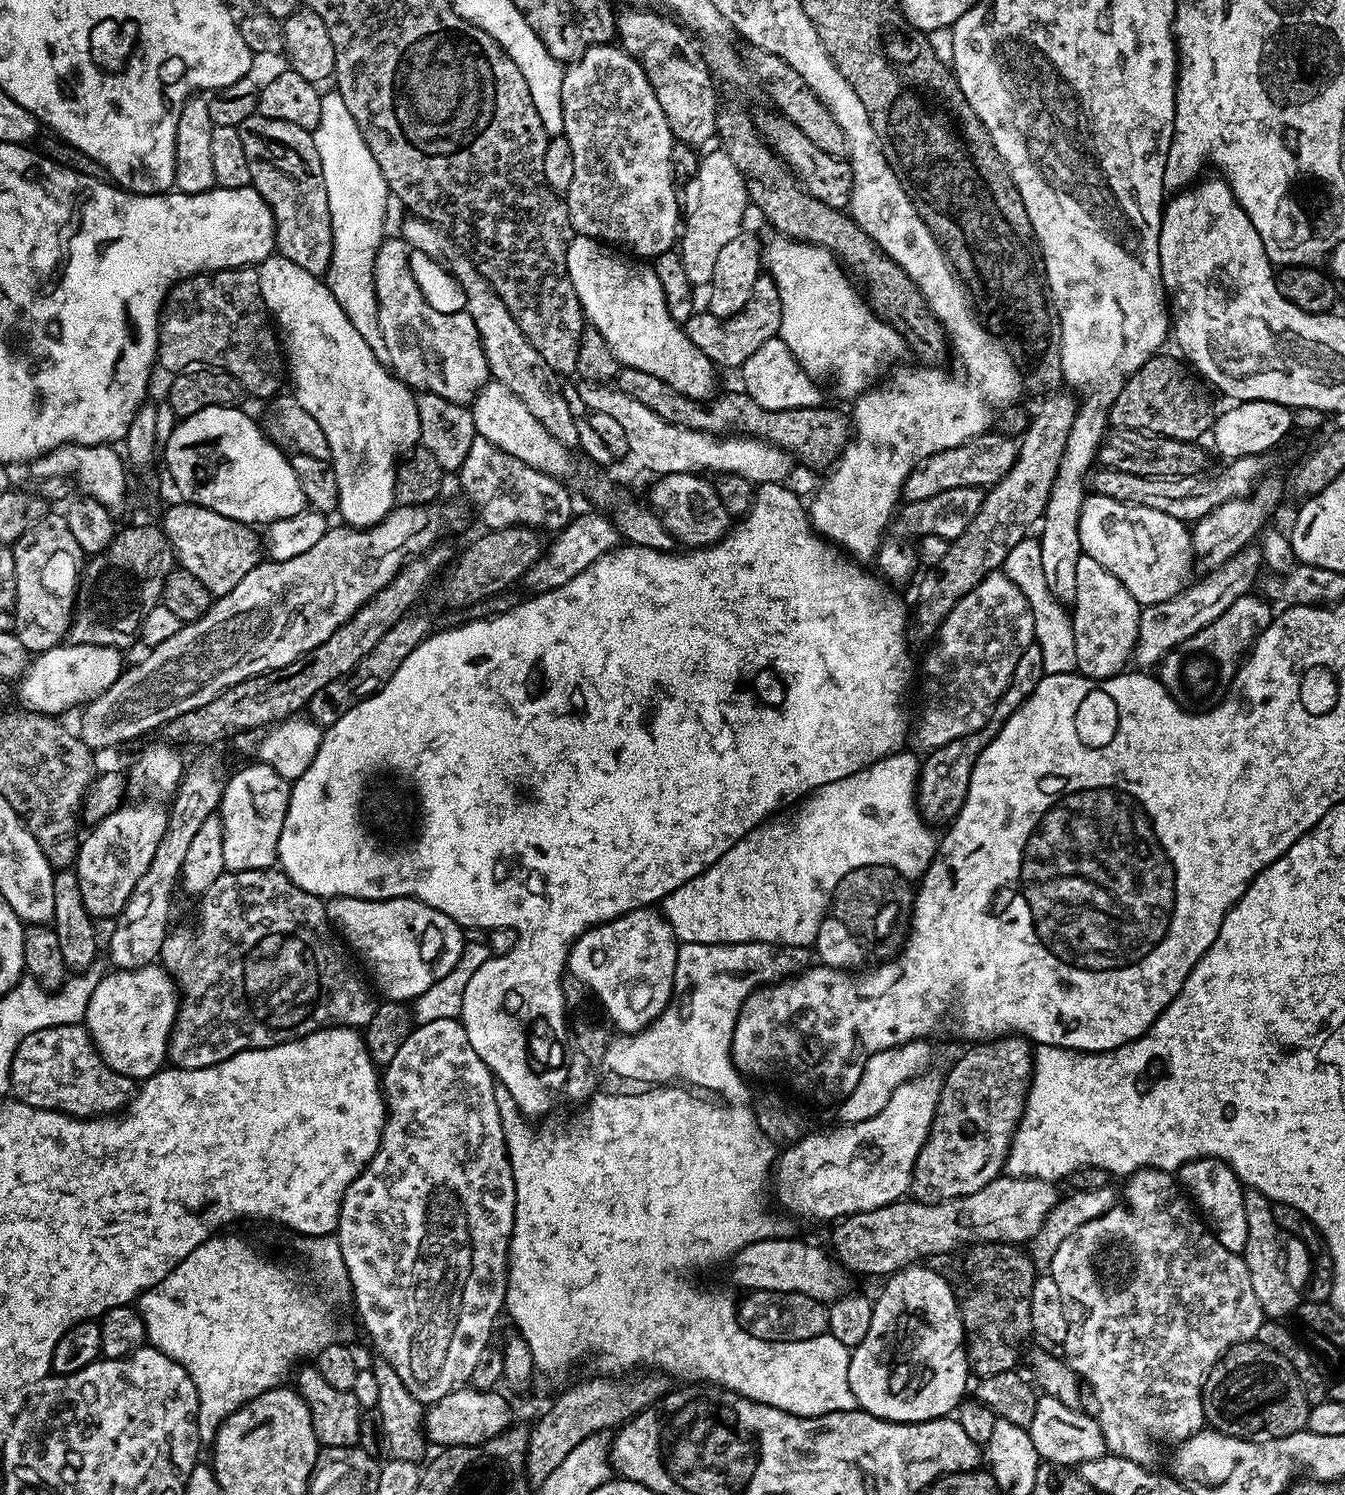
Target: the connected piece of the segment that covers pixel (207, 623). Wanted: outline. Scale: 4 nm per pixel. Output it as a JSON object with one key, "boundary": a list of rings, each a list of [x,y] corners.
{"boundary":[[[433,502],[430,504],[400,504],[393,507],[382,522],[373,528],[351,526],[329,527],[324,537],[310,550],[289,561],[265,559],[256,564],[246,578],[230,590],[230,594],[215,597],[209,609],[193,624],[185,624],[166,642],[151,649],[141,664],[136,664],[121,672],[102,695],[88,701],[83,709],[78,735],[90,750],[112,748],[127,740],[136,740],[155,728],[163,729],[174,718],[206,702],[214,702],[219,692],[226,691],[243,680],[254,678],[263,672],[278,670],[310,650],[314,650],[330,634],[338,630],[354,613],[368,603],[378,590],[382,590],[396,577],[396,571],[404,561],[428,551],[441,539],[440,536],[451,524],[463,518],[464,512],[456,504]]]}

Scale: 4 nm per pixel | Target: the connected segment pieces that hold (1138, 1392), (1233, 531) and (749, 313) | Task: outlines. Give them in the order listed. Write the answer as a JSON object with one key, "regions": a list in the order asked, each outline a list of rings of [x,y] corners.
{"regions":[[[[1141,1168],[1140,1171],[1133,1172],[1127,1177],[1125,1184],[1128,1185],[1125,1186],[1124,1192],[1122,1188],[1122,1199],[1119,1202],[1113,1204],[1110,1210],[1106,1210],[1098,1218],[1078,1226],[1078,1230],[1074,1230],[1074,1234],[1070,1234],[1070,1238],[1066,1238],[1062,1246],[1058,1246],[1050,1265],[1050,1275],[1062,1294],[1068,1319],[1062,1356],[1086,1388],[1088,1383],[1088,1388],[1096,1399],[1094,1415],[1104,1435],[1105,1449],[1111,1455],[1152,1466],[1156,1460],[1155,1440],[1172,1440],[1171,1442],[1188,1440],[1195,1432],[1205,1427],[1204,1382],[1208,1373],[1227,1348],[1239,1344],[1241,1340],[1255,1340],[1258,1326],[1262,1326],[1266,1317],[1262,1306],[1258,1306],[1258,1298],[1254,1298],[1254,1286],[1250,1286],[1250,1270],[1243,1255],[1226,1250],[1226,1246],[1218,1242],[1215,1231],[1210,1230],[1209,1225],[1198,1215],[1197,1209],[1190,1203],[1189,1197],[1182,1191],[1173,1173],[1163,1172],[1157,1168]]],[[[1268,474],[1259,481],[1258,486],[1253,487],[1252,495],[1242,500],[1222,502],[1214,510],[1210,510],[1210,514],[1195,521],[1190,531],[1192,550],[1198,557],[1199,563],[1201,560],[1206,569],[1215,570],[1226,563],[1231,556],[1236,556],[1243,548],[1249,547],[1261,535],[1262,529],[1269,523],[1268,515],[1279,506],[1283,496],[1284,488],[1280,485],[1279,478]]],[[[762,274],[758,282],[754,282],[754,290],[750,298],[746,298],[746,306],[738,310],[733,316],[714,316],[707,310],[697,311],[682,325],[684,333],[710,358],[713,364],[721,369],[739,369],[740,365],[762,346],[762,342],[770,342],[777,339],[782,322],[782,298],[778,294],[778,286],[772,281],[772,277]]]]}

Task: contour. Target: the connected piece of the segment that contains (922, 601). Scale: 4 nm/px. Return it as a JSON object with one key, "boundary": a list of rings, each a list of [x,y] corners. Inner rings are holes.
{"boundary":[[[1068,390],[1049,393],[1043,399],[1045,401],[1037,406],[1036,413],[1030,416],[1022,433],[1024,441],[1022,439],[1019,441],[1014,466],[1010,466],[1006,475],[984,492],[984,501],[978,514],[974,514],[974,522],[966,526],[966,530],[957,540],[951,541],[949,550],[936,567],[929,567],[924,572],[926,574],[921,578],[920,589],[916,592],[916,616],[914,612],[914,624],[916,620],[918,635],[935,637],[939,633],[940,625],[950,614],[950,610],[954,610],[956,603],[970,590],[974,590],[974,586],[978,586],[978,582],[982,582],[990,573],[1001,571],[1004,559],[1010,554],[1010,550],[1029,535],[1028,527],[1035,520],[1037,523],[1043,517],[1050,498],[1050,490],[1054,486],[1054,478],[1058,474],[1062,454],[1066,450],[1066,438],[1070,434],[1078,411],[1077,397],[1071,391],[1068,391],[1069,393],[1064,391]]]}

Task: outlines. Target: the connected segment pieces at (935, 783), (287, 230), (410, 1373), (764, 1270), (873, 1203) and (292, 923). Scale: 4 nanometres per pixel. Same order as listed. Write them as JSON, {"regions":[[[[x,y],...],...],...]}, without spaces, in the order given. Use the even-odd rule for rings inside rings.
{"regions":[[[[1033,642],[1030,646],[1026,646],[1026,650],[1022,650],[1022,658],[1018,658],[1018,666],[1014,666],[1012,681],[1008,683],[1008,689],[1002,694],[988,721],[978,730],[962,738],[954,738],[954,742],[929,751],[925,755],[928,757],[923,757],[918,781],[918,807],[929,821],[937,820],[944,826],[956,819],[956,815],[966,802],[970,774],[976,765],[976,757],[982,754],[982,750],[986,750],[986,746],[990,746],[990,742],[998,734],[998,730],[1002,730],[1010,714],[1014,714],[1014,710],[1018,710],[1018,706],[1022,706],[1022,702],[1026,702],[1026,698],[1034,694],[1034,686],[1042,682],[1044,675],[1042,652],[1039,650],[1039,645]]],[[[257,114],[240,124],[238,134],[246,149],[246,162],[250,162],[251,187],[262,194],[276,223],[275,251],[290,258],[290,262],[302,266],[302,270],[323,277],[332,265],[332,223],[326,198],[326,182],[322,178],[322,158],[318,158],[318,146],[312,132],[302,126],[294,126],[294,122],[278,122],[278,118],[266,118]]],[[[438,1018],[438,1022],[416,1024],[402,1046],[398,1046],[398,1054],[394,1054],[394,1058],[383,1065],[382,1091],[386,1119],[380,1145],[374,1158],[359,1172],[354,1182],[350,1182],[340,1203],[340,1217],[334,1235],[340,1243],[342,1262],[348,1272],[348,1284],[356,1299],[356,1312],[360,1315],[373,1346],[380,1351],[379,1355],[390,1366],[394,1366],[406,1390],[410,1390],[410,1394],[422,1406],[437,1404],[455,1388],[469,1383],[482,1350],[490,1345],[492,1327],[495,1326],[496,1319],[502,1316],[504,1308],[504,1295],[508,1289],[508,1247],[514,1230],[516,1195],[512,1167],[508,1161],[508,1152],[504,1149],[502,1118],[498,1114],[496,1101],[497,1087],[486,1062],[474,1054],[474,1046],[470,1046],[470,1038],[466,1038],[466,1030],[459,1019]]],[[[797,1238],[759,1240],[730,1258],[732,1280],[748,1292],[801,1292],[821,1302],[831,1302],[847,1293],[849,1273],[827,1251]]],[[[925,1070],[919,1076],[912,1077],[904,1084],[899,1084],[890,1094],[886,1106],[865,1120],[845,1123],[844,1128],[836,1128],[833,1132],[812,1132],[809,1136],[801,1135],[795,1142],[787,1145],[788,1149],[779,1153],[774,1165],[774,1175],[770,1180],[770,1188],[776,1191],[776,1200],[785,1208],[785,1213],[793,1217],[805,1216],[808,1220],[839,1221],[845,1216],[853,1216],[859,1212],[878,1210],[882,1206],[892,1204],[895,1200],[903,1200],[909,1195],[912,1187],[912,1171],[914,1162],[922,1150],[940,1101],[941,1073]]],[[[270,867],[246,870],[245,872],[225,871],[224,875],[220,876],[204,891],[201,900],[204,901],[200,904],[200,921],[197,922],[196,929],[173,927],[162,942],[162,950],[158,957],[159,963],[166,969],[169,976],[178,978],[179,987],[182,989],[180,1011],[176,1013],[176,1021],[171,1034],[168,1036],[167,1059],[175,1067],[205,1068],[206,1066],[214,1066],[239,1052],[249,1052],[252,1048],[278,1046],[284,1044],[287,1040],[299,1040],[306,1034],[317,1032],[319,1028],[343,1026],[359,1029],[361,1026],[368,1025],[370,1018],[376,1012],[377,1001],[372,1000],[373,993],[370,988],[370,993],[368,993],[363,978],[352,969],[352,964],[348,961],[349,949],[338,939],[337,933],[328,919],[325,901],[321,897],[299,888],[284,871]],[[216,955],[220,955],[220,977],[208,976],[208,968],[200,961],[200,956],[212,960]]]]}

